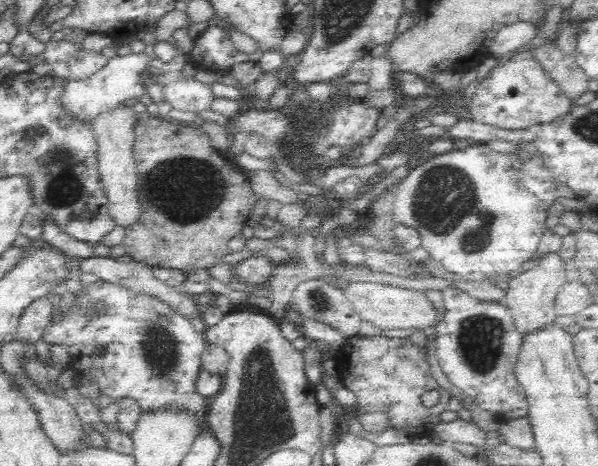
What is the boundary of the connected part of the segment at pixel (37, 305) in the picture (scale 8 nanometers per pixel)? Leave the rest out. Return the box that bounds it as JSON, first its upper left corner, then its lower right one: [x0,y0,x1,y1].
[16,297,52,345]

